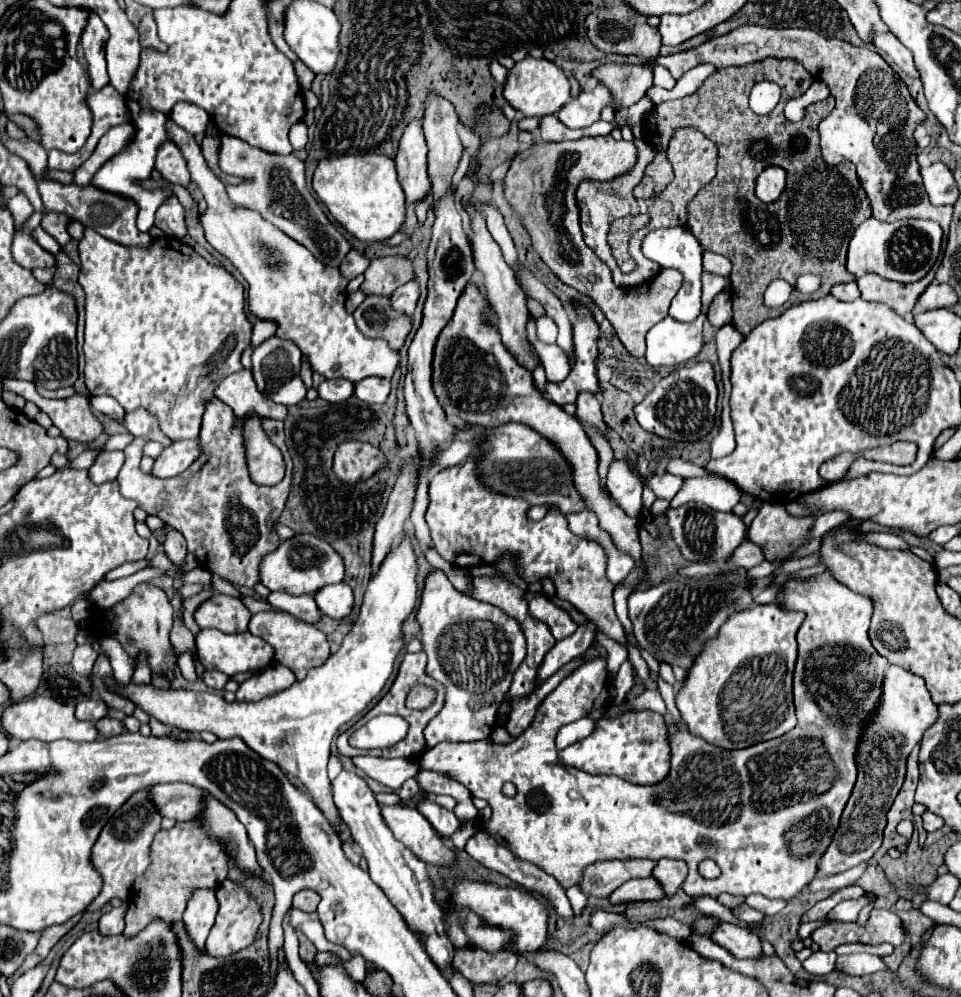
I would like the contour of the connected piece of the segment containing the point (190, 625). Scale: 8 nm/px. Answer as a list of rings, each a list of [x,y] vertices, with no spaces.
[[[202,590],[200,593],[183,600],[183,620],[186,627],[194,634],[194,636],[200,631],[200,628],[193,618],[193,614],[203,602],[210,599],[213,595],[213,591]]]

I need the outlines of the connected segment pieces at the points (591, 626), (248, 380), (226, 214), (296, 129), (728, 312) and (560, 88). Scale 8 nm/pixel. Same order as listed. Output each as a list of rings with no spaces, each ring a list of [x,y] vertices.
[[[588,620],[588,624],[578,626],[578,630],[572,636],[556,642],[556,646],[546,654],[546,658],[542,660],[542,664],[538,668],[536,684],[542,684],[554,672],[558,672],[564,664],[568,664],[570,660],[582,656],[592,646],[594,636],[596,636],[596,624]]]
[[[240,370],[236,374],[226,376],[216,386],[214,394],[218,400],[222,400],[234,410],[236,418],[242,418],[246,410],[258,410],[258,414],[262,414],[264,418],[274,418],[274,420],[284,420],[288,416],[286,406],[270,402],[268,398],[262,398],[262,394],[258,394],[250,370]]]
[[[170,124],[170,132],[174,144],[178,144],[184,158],[188,158],[192,182],[200,186],[208,204],[204,212],[197,211],[208,244],[226,256],[250,286],[248,310],[260,320],[272,320],[278,326],[276,336],[292,340],[302,350],[312,372],[324,374],[324,378],[358,382],[368,376],[380,376],[390,380],[400,364],[400,354],[392,350],[386,340],[366,338],[358,332],[352,314],[344,308],[348,280],[340,270],[318,262],[310,250],[288,238],[274,224],[266,222],[258,212],[236,206],[228,198],[224,184],[206,166],[195,137],[186,134],[186,130],[176,124]]]
[[[298,122],[290,128],[290,144],[294,150],[298,150],[298,148],[304,150],[304,146],[308,144],[308,128],[304,122]]]
[[[720,292],[720,302],[714,302],[710,306],[710,314],[708,314],[708,322],[716,328],[722,328],[726,324],[730,324],[732,320],[732,300],[728,292]]]
[[[528,56],[508,72],[508,80],[504,84],[504,98],[520,114],[542,118],[548,114],[556,114],[570,100],[570,82],[568,82],[564,70],[558,68],[554,62],[550,62],[546,58],[536,60],[536,58]]]

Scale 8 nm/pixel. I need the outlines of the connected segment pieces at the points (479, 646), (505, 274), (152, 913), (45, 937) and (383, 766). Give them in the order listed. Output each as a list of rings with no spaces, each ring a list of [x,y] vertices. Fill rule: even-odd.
[[[442,570],[426,578],[416,618],[428,654],[428,674],[446,686],[446,706],[424,728],[428,748],[444,740],[486,740],[494,730],[496,712],[508,694],[512,676],[526,658],[526,638],[518,620],[498,606],[458,592]]]
[[[466,206],[468,218],[470,218],[470,228],[472,228],[472,250],[474,250],[474,264],[476,268],[484,274],[484,288],[486,288],[486,296],[492,302],[496,314],[498,314],[498,330],[502,336],[502,344],[510,350],[510,354],[520,362],[522,368],[534,372],[540,366],[540,360],[536,356],[536,352],[530,348],[530,342],[526,338],[526,322],[528,322],[528,308],[526,308],[526,294],[522,292],[522,288],[518,286],[512,268],[504,262],[500,246],[494,242],[494,238],[490,236],[484,216],[480,212],[476,212],[474,208]]]
[[[178,822],[172,830],[160,830],[152,846],[152,864],[142,878],[134,882],[130,894],[130,906],[126,912],[124,936],[132,938],[142,932],[152,920],[174,924],[182,920],[188,900],[194,890],[216,888],[228,876],[228,864],[232,856],[226,846],[202,828],[202,822]]]
[[[78,914],[78,916],[70,918],[68,922],[64,922],[62,926],[50,926],[50,928],[46,928],[46,930],[42,932],[42,936],[40,936],[40,942],[38,942],[36,950],[34,950],[34,954],[38,954],[40,958],[46,958],[48,952],[52,950],[52,946],[54,946],[54,944],[56,944],[68,930],[72,930],[74,924],[78,924],[80,918],[82,918],[82,916]]]
[[[356,756],[352,758],[352,764],[362,770],[368,778],[392,788],[392,790],[400,790],[400,786],[412,778],[420,766],[416,760],[412,758],[394,758],[394,760],[386,760],[386,758],[372,758],[372,756]]]

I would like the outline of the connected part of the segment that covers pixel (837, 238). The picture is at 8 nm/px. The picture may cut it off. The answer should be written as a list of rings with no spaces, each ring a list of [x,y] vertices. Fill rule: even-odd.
[[[764,58],[740,68],[716,70],[698,92],[682,100],[662,102],[644,116],[644,140],[660,152],[658,158],[662,158],[662,146],[668,146],[678,126],[696,126],[718,146],[716,178],[688,204],[686,227],[706,250],[718,252],[732,262],[732,296],[744,298],[744,314],[736,314],[740,320],[732,320],[732,324],[744,336],[766,318],[780,316],[792,304],[824,298],[834,284],[856,280],[854,274],[846,270],[848,242],[854,230],[872,216],[872,208],[854,164],[828,166],[820,156],[818,124],[832,112],[834,98],[830,96],[822,102],[814,102],[812,114],[804,116],[800,124],[792,124],[784,118],[784,104],[794,96],[802,96],[812,82],[814,76],[806,72],[800,62]],[[762,80],[778,82],[782,88],[780,104],[768,116],[758,116],[748,106],[752,86]],[[796,134],[804,134],[806,138],[802,150],[792,148],[792,138]],[[768,166],[780,166],[788,172],[786,190],[772,204],[764,204],[754,196],[756,178]],[[806,272],[822,278],[824,284],[820,292],[804,296],[794,288],[790,300],[780,308],[764,306],[762,296],[772,280],[782,278],[796,286],[796,278]]]

